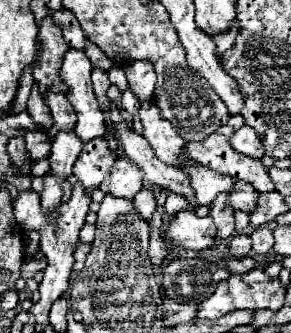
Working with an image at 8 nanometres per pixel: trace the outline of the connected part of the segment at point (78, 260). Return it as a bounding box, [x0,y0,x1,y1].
[73,243,91,273]

